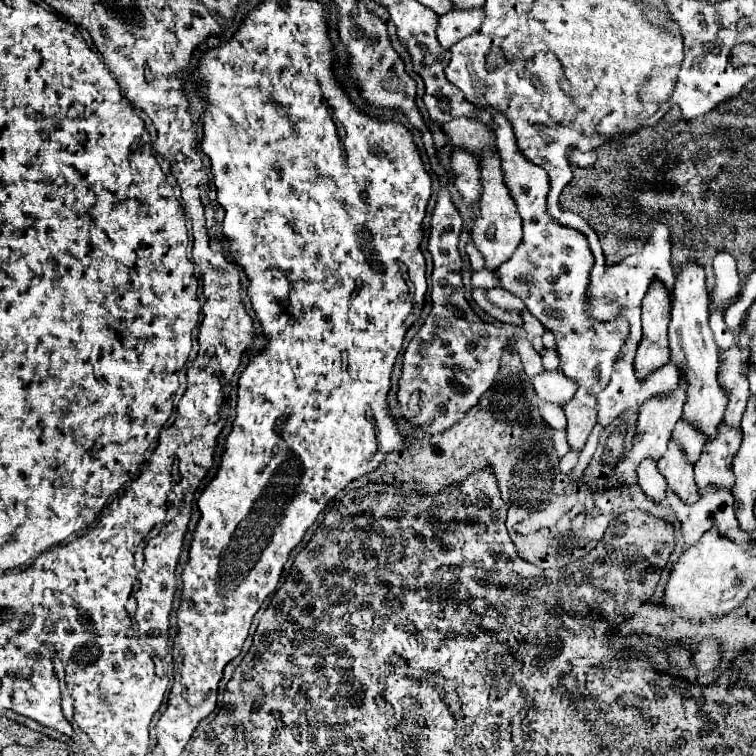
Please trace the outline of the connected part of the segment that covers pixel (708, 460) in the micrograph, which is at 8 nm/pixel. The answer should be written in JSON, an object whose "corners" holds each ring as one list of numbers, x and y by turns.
{"corners":[[721,424,717,438,705,444,703,454,695,464,695,482,699,492,707,488,731,490,735,486,733,458,739,446,741,446,741,432]]}

